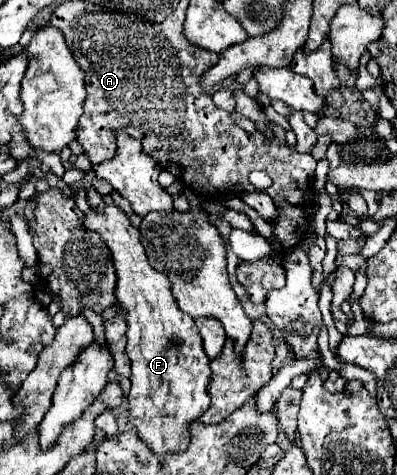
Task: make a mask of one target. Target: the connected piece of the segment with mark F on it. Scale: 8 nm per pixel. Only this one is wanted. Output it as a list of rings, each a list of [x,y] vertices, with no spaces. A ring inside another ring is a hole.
[[[112,202],[108,204],[106,214],[90,210],[84,214],[84,226],[102,236],[112,252],[118,276],[116,302],[126,314],[126,352],[132,360],[132,390],[128,394],[130,420],[152,452],[182,452],[188,446],[186,426],[210,406],[210,360],[202,348],[194,318],[178,308],[168,276],[150,266],[138,228],[132,226],[130,216],[122,208]]]

